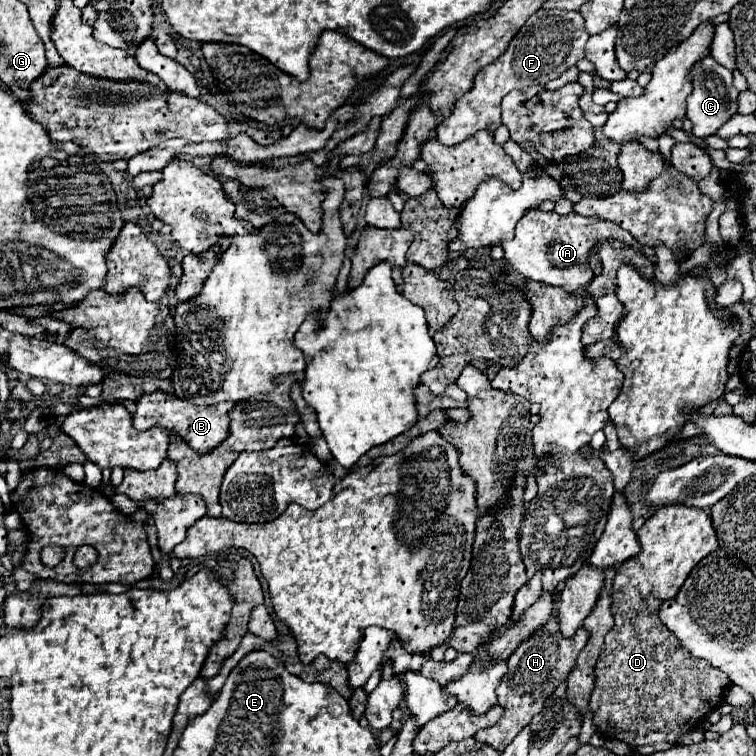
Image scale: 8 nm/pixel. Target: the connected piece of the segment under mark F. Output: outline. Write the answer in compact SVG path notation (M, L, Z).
M537 10L523 28L509 42L507 50L493 64L479 70L475 76L473 88L461 96L453 108L453 114L437 126L437 142L443 146L455 146L471 138L477 130L497 130L501 126L499 106L507 92L515 88L525 88L533 84L547 84L565 72L569 66L575 66L577 60L585 56L585 42L589 40L583 32L583 16L579 12L561 12L561 10Z

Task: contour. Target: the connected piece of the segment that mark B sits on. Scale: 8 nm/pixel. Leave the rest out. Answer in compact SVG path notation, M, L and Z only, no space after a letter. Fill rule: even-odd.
M153 392L137 400L137 412L133 414L135 428L167 428L169 432L181 436L197 454L209 454L229 436L229 412L235 404L219 402L215 406L195 406L191 402L179 400L177 396L169 396L163 392Z

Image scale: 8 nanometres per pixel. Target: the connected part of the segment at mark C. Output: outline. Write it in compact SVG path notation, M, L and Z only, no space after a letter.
M711 56L703 58L691 72L693 92L687 98L687 114L685 118L693 124L693 136L709 138L717 134L717 130L737 112L737 96L739 90L733 86L733 74L727 72L721 64L717 64Z

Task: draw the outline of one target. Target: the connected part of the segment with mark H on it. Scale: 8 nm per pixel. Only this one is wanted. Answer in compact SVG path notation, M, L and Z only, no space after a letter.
M553 618L537 632L537 636L531 636L527 642L523 642L515 650L515 654L509 658L507 662L509 670L505 674L505 680L497 686L497 700L499 700L499 706L503 708L503 716L499 718L495 726L485 728L483 732L477 732L475 740L495 748L497 752L503 752L507 744L511 744L511 740L525 726L531 724L531 718L543 710L545 700L555 692L555 688L567 680L579 652L587 644L587 638L589 638L587 630L581 628L575 638L563 640L563 636L559 636L559 622L557 618Z

